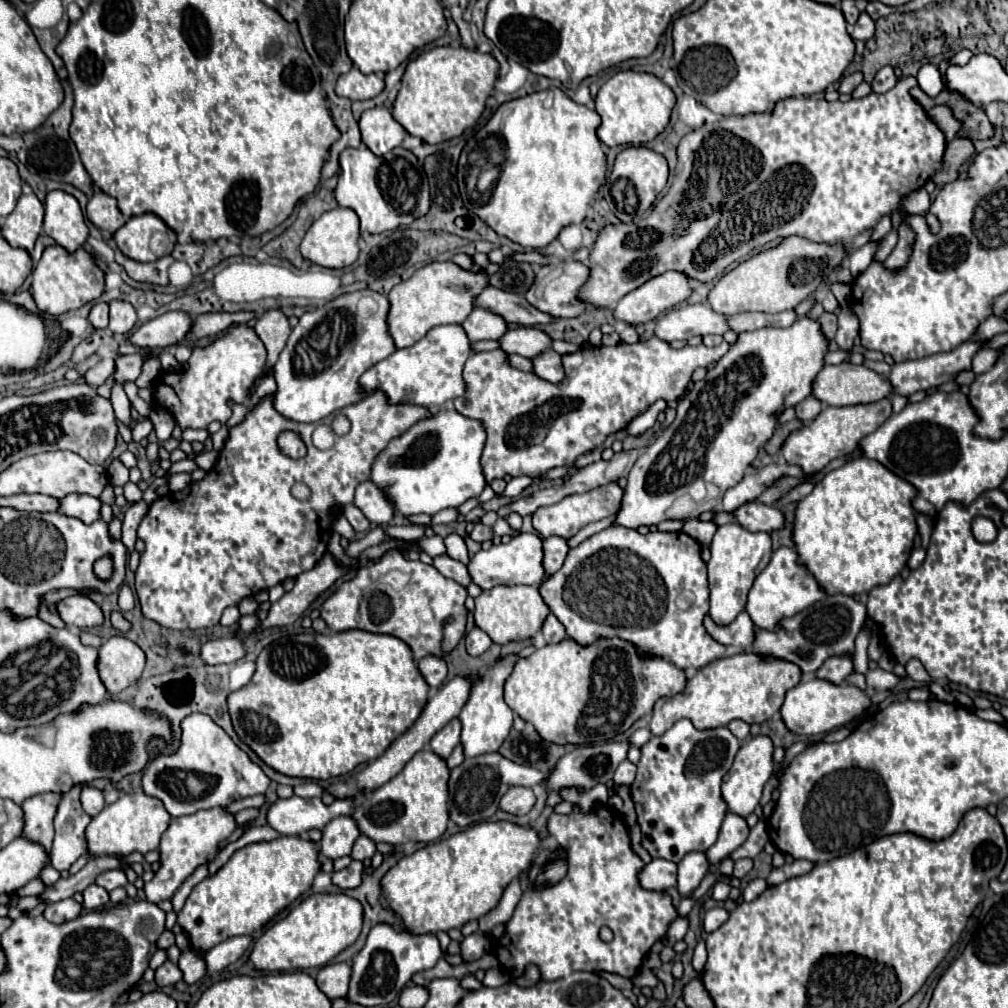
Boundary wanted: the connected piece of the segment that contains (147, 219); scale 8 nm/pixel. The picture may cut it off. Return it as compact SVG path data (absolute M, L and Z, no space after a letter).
M146 213L146 215L138 215L138 217L130 217L126 225L122 225L116 233L114 233L114 241L118 245L118 249L140 263L148 263L148 261L156 261L158 257L152 253L150 249L150 237L160 231L160 233L168 233L170 235L170 245L176 243L174 235L170 233L170 229L166 227L166 223L156 217L154 213Z

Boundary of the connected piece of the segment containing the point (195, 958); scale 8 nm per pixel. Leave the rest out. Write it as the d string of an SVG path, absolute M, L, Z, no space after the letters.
M194 949L182 951L178 967L182 969L186 983L196 983L196 981L200 981L206 975L204 955L198 955L198 951L194 951Z

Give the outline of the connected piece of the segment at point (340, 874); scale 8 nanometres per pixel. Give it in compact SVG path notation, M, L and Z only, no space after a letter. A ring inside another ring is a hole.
M352 861L346 869L332 873L332 883L338 885L340 889L354 889L362 881L362 869L364 869L362 861Z

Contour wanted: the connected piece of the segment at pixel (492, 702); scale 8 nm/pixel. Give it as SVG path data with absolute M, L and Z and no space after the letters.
M530 645L520 651L520 655L506 655L506 657L500 657L486 665L486 667L490 667L490 671L486 671L486 675L482 675L482 683L478 683L478 687L474 687L474 691L470 691L470 699L466 701L466 707L462 707L462 713L460 713L462 745L464 745L466 757L476 757L476 755L498 751L498 747L510 733L514 713L504 701L504 683L510 677L516 661L520 657L531 655L535 648L534 645Z

